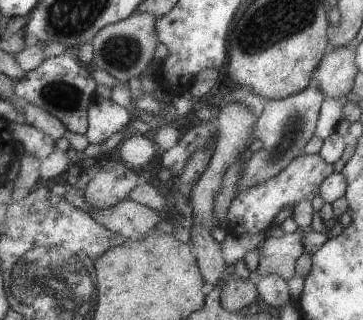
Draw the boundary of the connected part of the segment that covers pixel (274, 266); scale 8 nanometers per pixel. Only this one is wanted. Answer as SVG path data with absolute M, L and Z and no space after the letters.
M285 233L282 237L266 237L257 250L257 275L278 275L288 281L294 275L294 263L302 253L302 237L298 233Z

